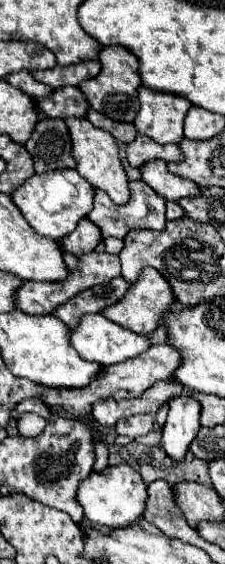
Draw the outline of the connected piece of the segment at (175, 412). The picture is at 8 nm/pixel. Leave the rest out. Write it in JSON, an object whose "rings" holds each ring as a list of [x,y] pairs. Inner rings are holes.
{"rings":[[[188,394],[168,402],[168,420],[162,428],[162,448],[174,460],[184,460],[190,442],[200,430],[200,404]]]}

